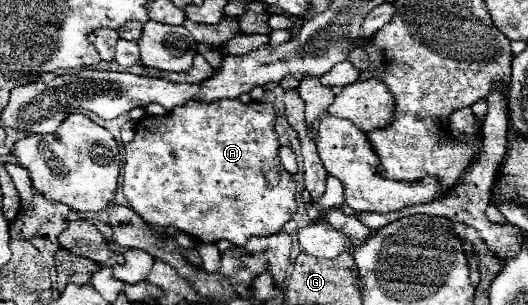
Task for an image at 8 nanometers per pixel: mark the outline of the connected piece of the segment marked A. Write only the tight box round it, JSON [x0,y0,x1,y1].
[122,100,296,246]

